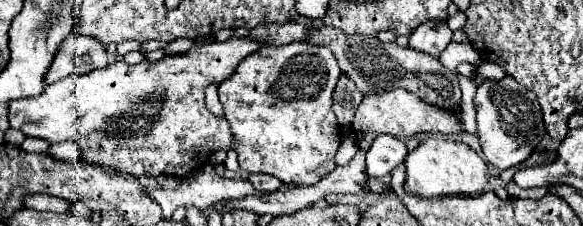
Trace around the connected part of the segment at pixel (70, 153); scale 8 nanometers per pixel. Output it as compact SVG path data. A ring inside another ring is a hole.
M64 142L64 144L54 144L48 150L50 156L60 158L60 160L76 160L80 156L80 150L74 142Z

